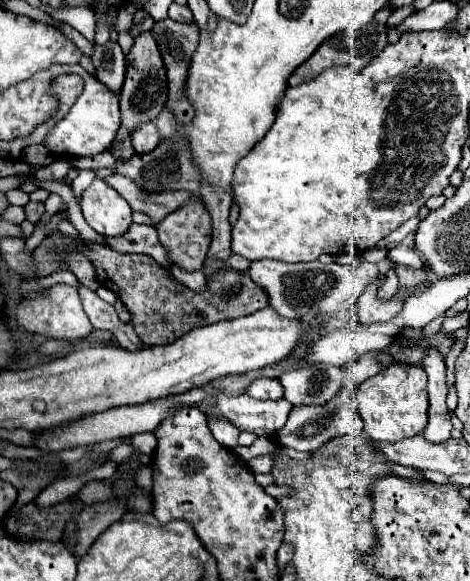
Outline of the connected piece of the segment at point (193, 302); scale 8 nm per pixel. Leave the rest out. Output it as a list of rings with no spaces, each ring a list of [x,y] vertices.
[[[82,240],[76,242],[76,252],[80,252],[92,262],[100,286],[112,290],[124,302],[136,324],[134,330],[146,346],[170,344],[194,328],[210,326],[216,324],[218,320],[246,316],[252,314],[254,310],[268,306],[266,294],[262,294],[262,290],[254,286],[250,276],[244,276],[242,272],[236,270],[226,274],[222,282],[214,282],[214,286],[208,284],[206,292],[190,294],[190,290],[176,284],[152,256],[120,254],[106,244],[94,244]]]

